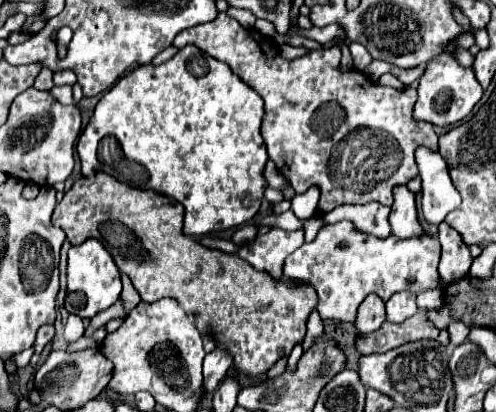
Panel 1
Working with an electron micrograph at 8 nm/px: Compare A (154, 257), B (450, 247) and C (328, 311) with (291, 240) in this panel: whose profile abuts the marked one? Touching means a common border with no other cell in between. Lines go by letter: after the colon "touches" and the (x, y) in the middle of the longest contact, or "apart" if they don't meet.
A: touches (258, 269)
B: apart
C: touches (287, 256)

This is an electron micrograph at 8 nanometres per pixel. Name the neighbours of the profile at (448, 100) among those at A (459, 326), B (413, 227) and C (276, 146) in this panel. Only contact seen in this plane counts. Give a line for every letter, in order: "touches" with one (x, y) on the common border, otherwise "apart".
A: apart
B: apart
C: touches (415, 117)

